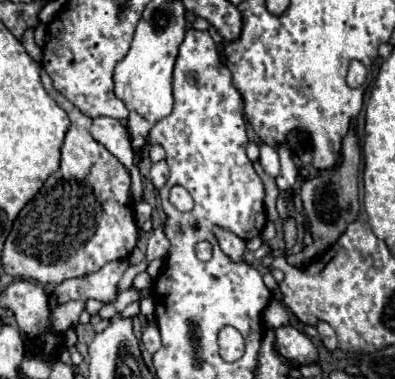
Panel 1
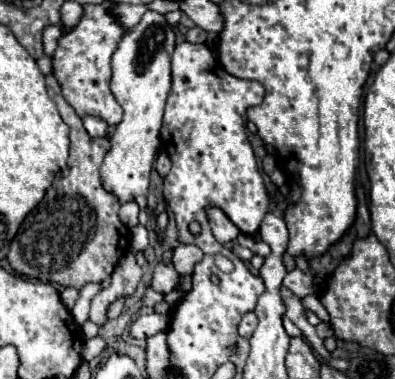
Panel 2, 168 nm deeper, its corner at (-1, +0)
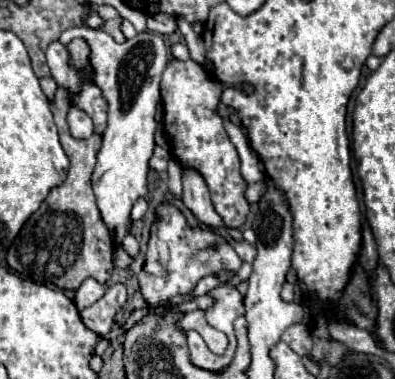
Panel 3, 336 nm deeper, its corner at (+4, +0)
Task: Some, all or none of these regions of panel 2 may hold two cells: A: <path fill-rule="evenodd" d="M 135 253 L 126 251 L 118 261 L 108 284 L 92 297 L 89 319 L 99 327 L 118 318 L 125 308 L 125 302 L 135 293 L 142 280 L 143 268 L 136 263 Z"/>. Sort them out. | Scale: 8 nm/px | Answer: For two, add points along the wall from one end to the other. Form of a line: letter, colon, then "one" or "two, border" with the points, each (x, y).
A: two, border (127, 297), (117, 297), (106, 308), (105, 318), (107, 320)

